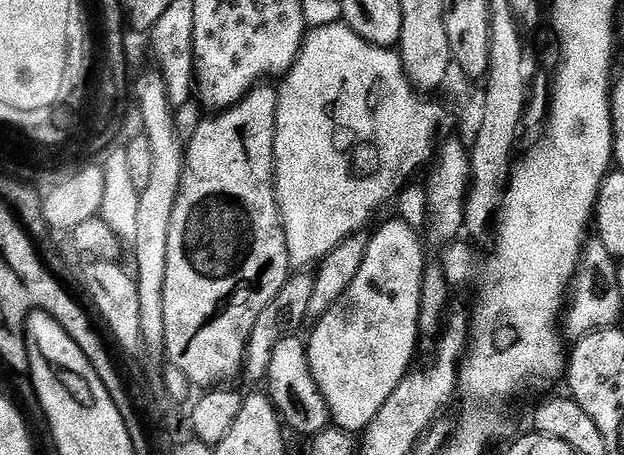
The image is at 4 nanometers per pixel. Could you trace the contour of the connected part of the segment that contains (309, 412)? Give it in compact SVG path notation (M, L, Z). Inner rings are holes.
M282 338L273 349L273 358L269 363L267 378L269 377L268 394L277 405L277 410L287 420L288 426L301 435L312 437L330 426L330 400L326 399L313 375L309 364L309 347L301 339Z

